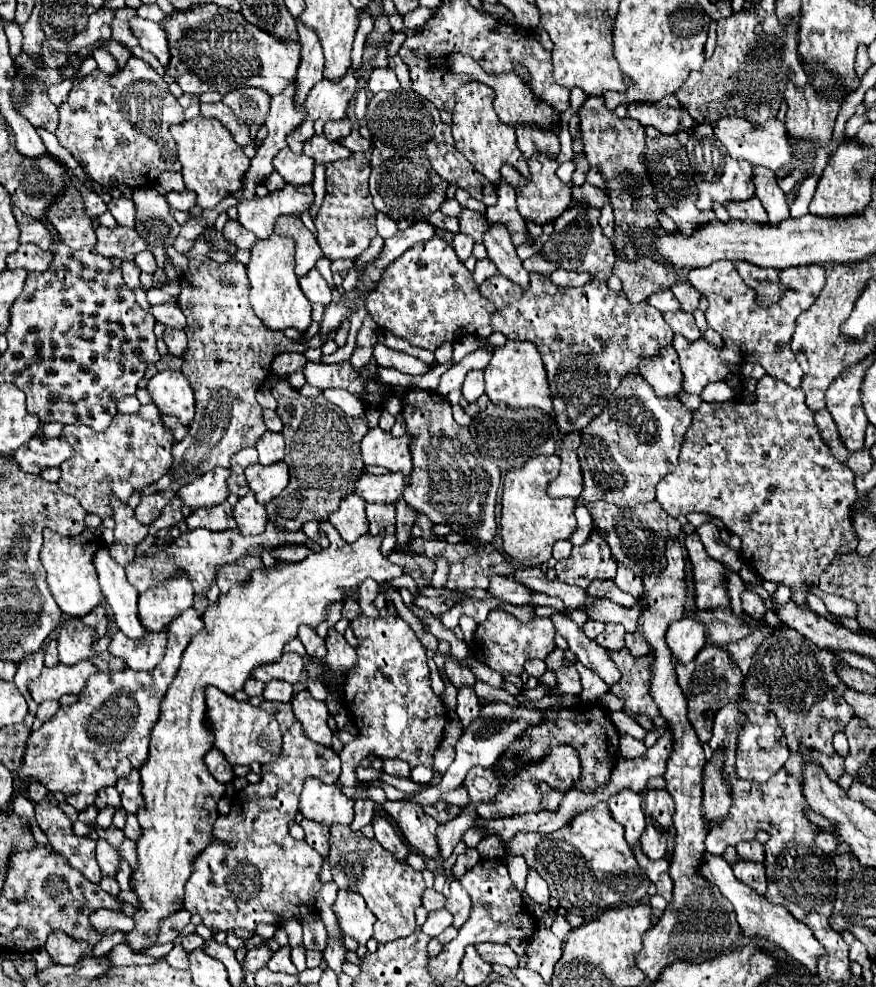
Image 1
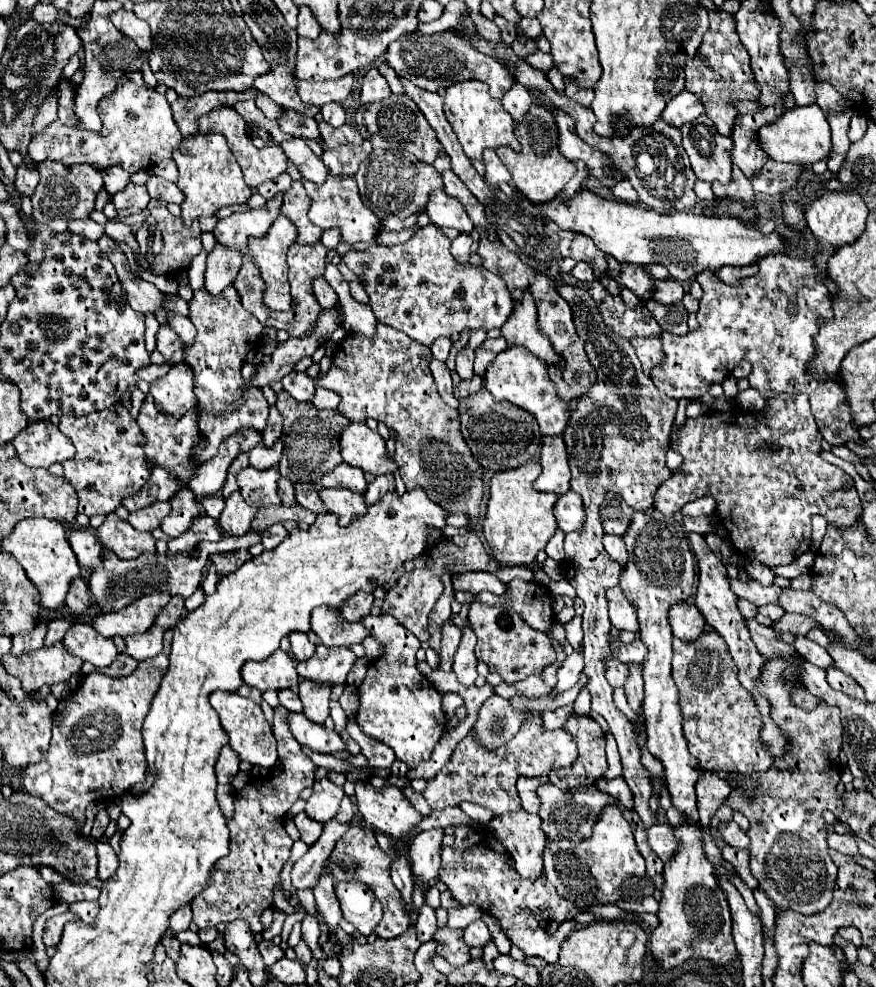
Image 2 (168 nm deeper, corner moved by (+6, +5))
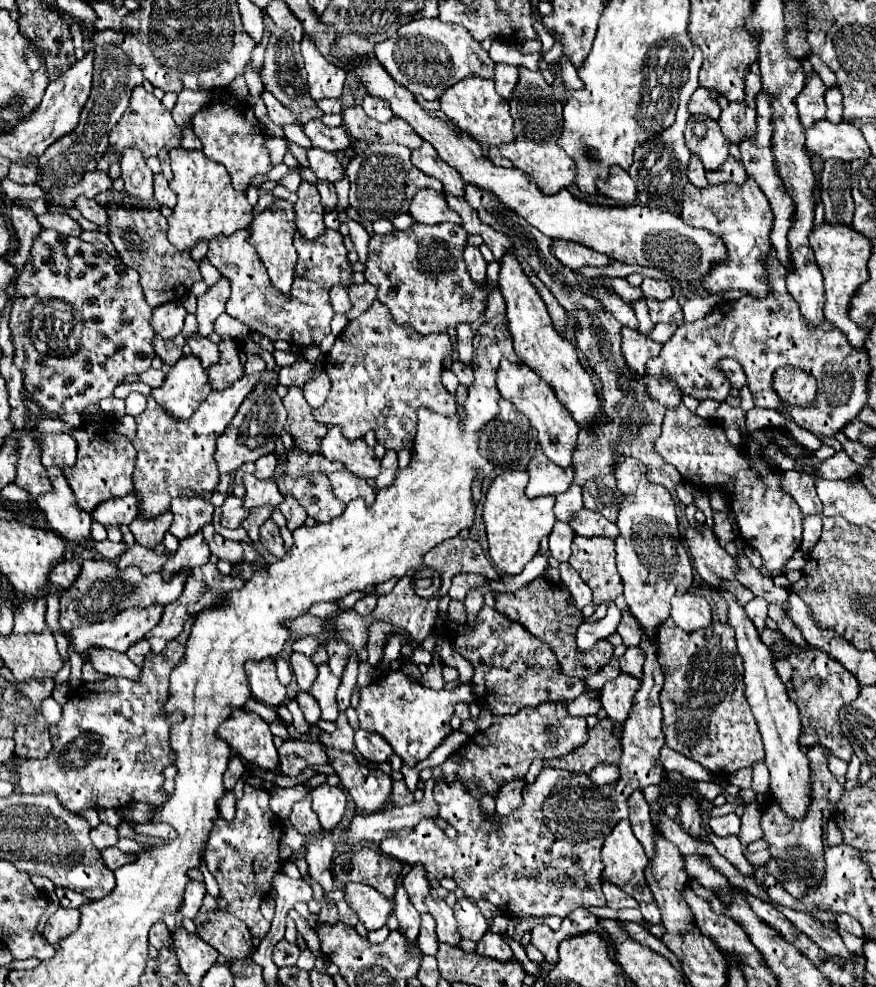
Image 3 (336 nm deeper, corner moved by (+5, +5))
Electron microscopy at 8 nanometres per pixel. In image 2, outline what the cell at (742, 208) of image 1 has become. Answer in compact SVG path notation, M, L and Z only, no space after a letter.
M733 167L732 182L723 185L714 181L712 191L717 198L735 197L735 199L741 199L743 203L753 203L753 188L749 185L747 177L743 177L743 171L735 169L735 167Z

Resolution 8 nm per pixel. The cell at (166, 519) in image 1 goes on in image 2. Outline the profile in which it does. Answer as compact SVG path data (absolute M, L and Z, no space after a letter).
M181 489L173 499L171 499L171 513L163 519L161 523L161 531L167 537L179 537L187 531L187 525L191 525L191 521L195 517L199 517L199 513L205 513L205 507L197 501L195 493L191 493L191 489Z

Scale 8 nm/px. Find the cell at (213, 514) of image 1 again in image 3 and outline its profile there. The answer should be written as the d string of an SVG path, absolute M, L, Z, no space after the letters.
M198 531L192 537L186 537L180 541L178 551L166 561L164 569L164 577L172 577L172 573L176 573L176 569L180 569L180 565L188 565L188 567L198 567L204 565L210 559L210 549L204 543L202 531Z

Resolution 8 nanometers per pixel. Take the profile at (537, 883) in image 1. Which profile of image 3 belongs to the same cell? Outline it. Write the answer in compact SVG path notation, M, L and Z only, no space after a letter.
M524 779L502 785L500 797L496 799L496 813L500 817L508 817L510 813L514 813L516 809L522 807L522 789L524 789L524 785L526 785Z

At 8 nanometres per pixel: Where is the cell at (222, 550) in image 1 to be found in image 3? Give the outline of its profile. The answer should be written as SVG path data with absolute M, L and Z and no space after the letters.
M88 559L82 563L82 571L76 583L70 589L66 589L60 597L60 625L64 631L72 631L74 627L92 625L96 621L108 621L128 607L148 607L152 603L168 605L176 597L180 597L190 573L192 571L186 567L180 573L174 573L170 581L164 581L160 573L146 575L134 565L118 569L114 561Z

